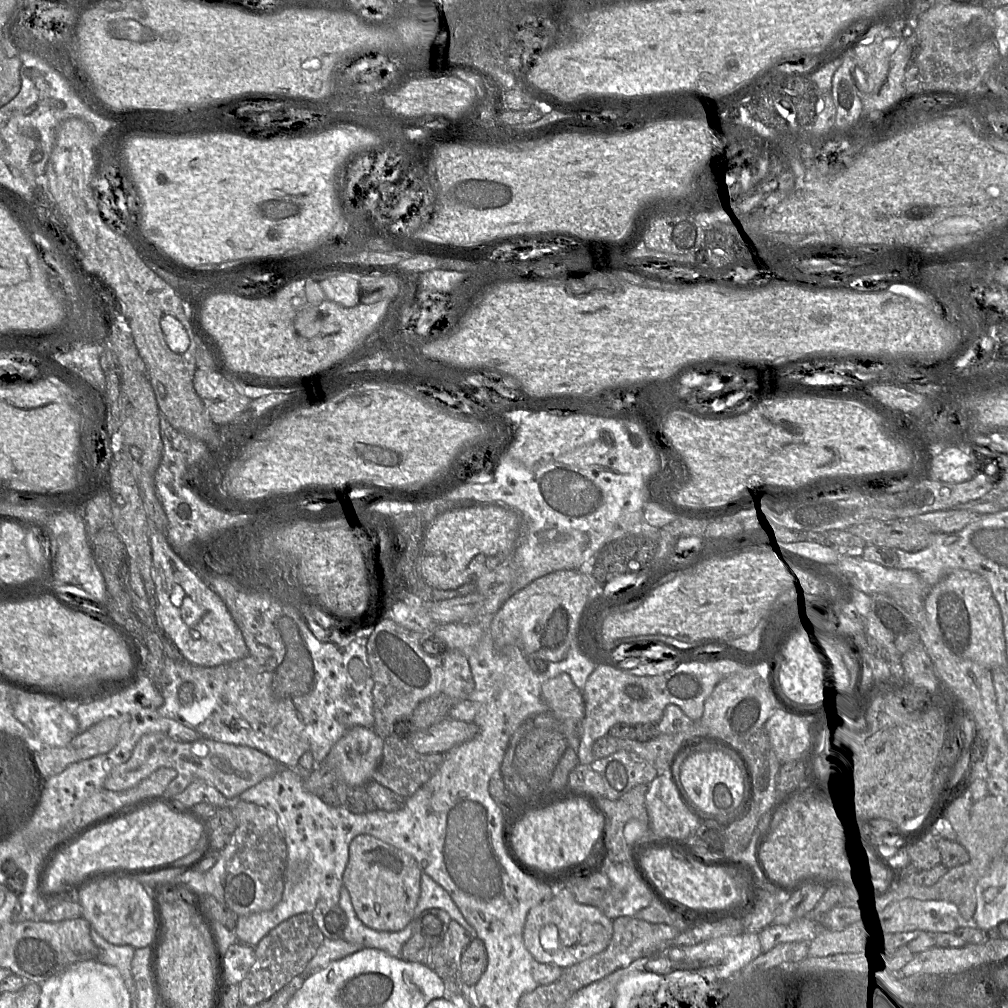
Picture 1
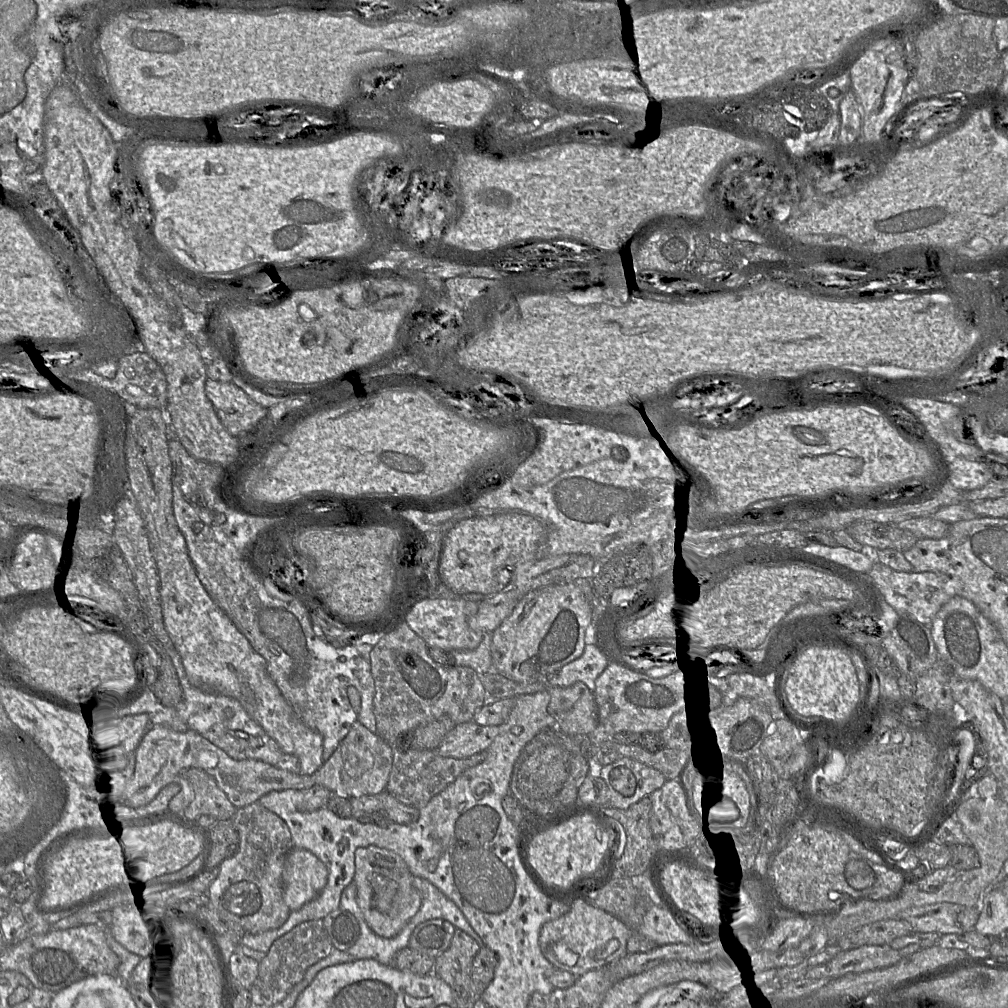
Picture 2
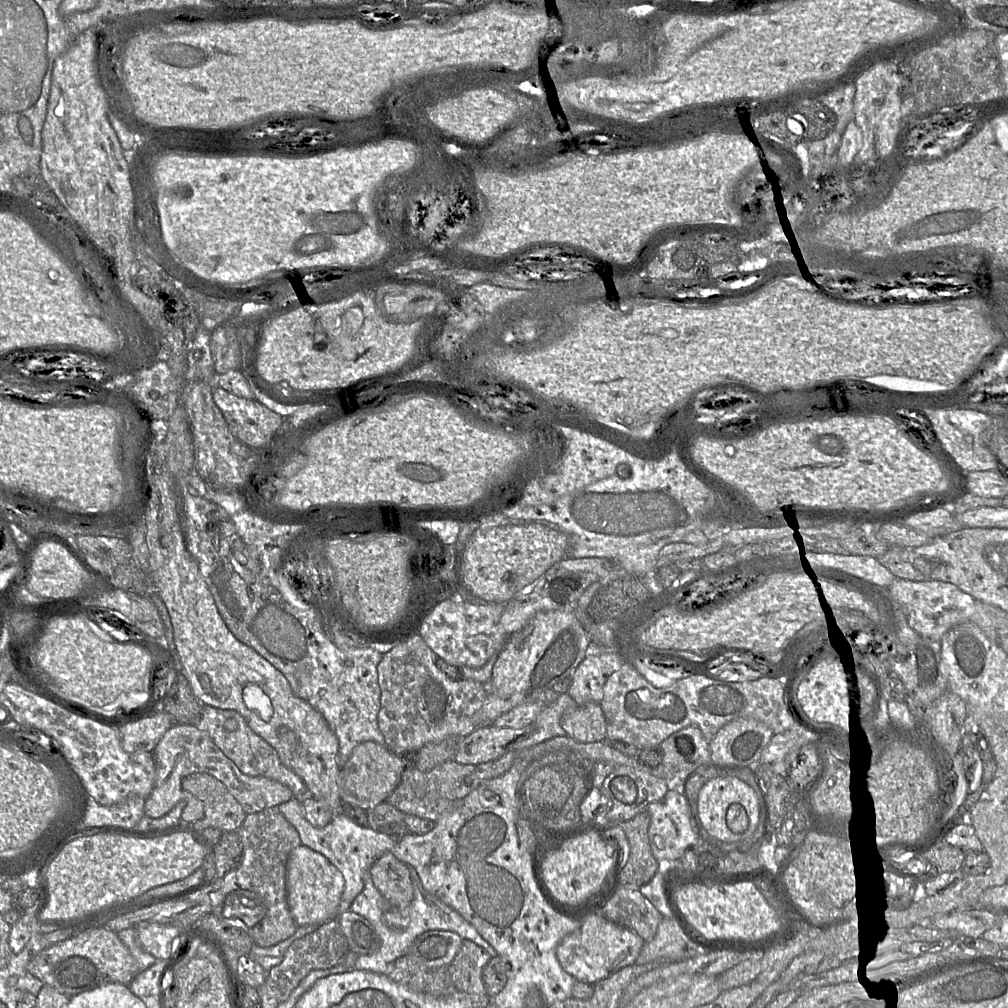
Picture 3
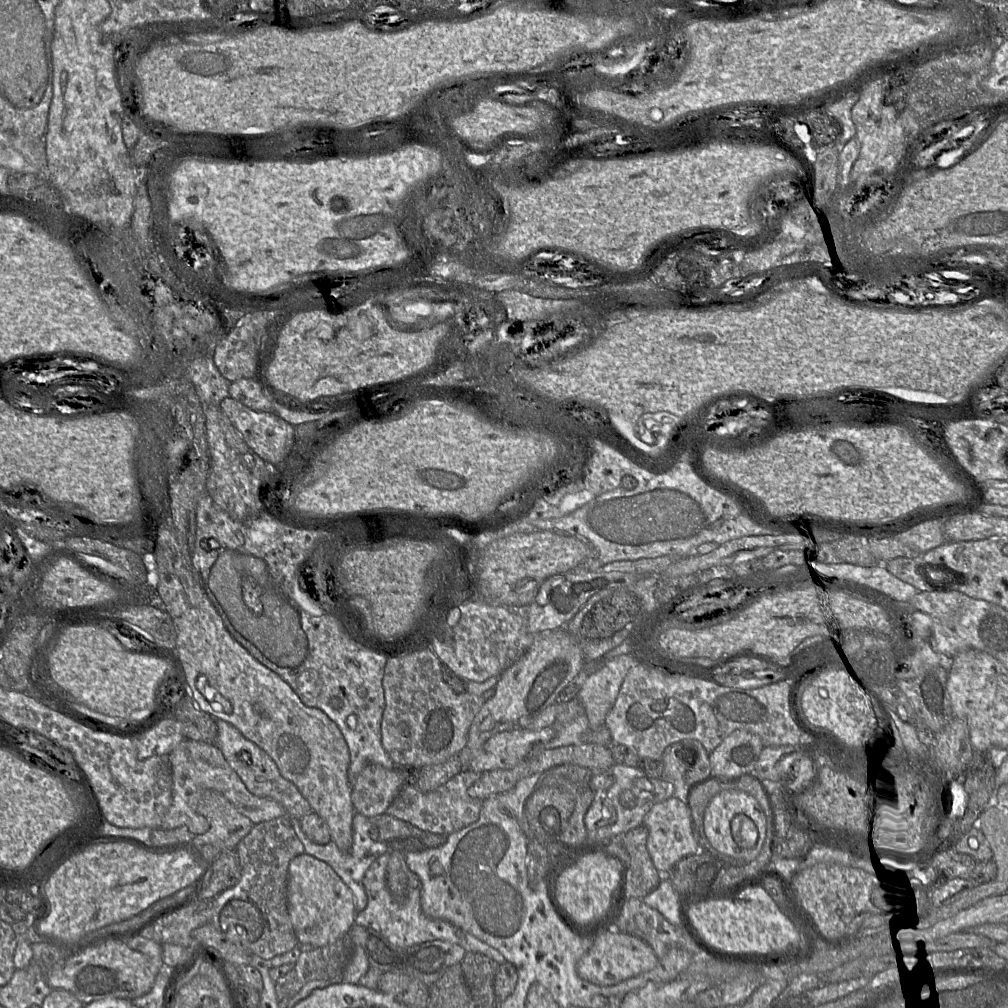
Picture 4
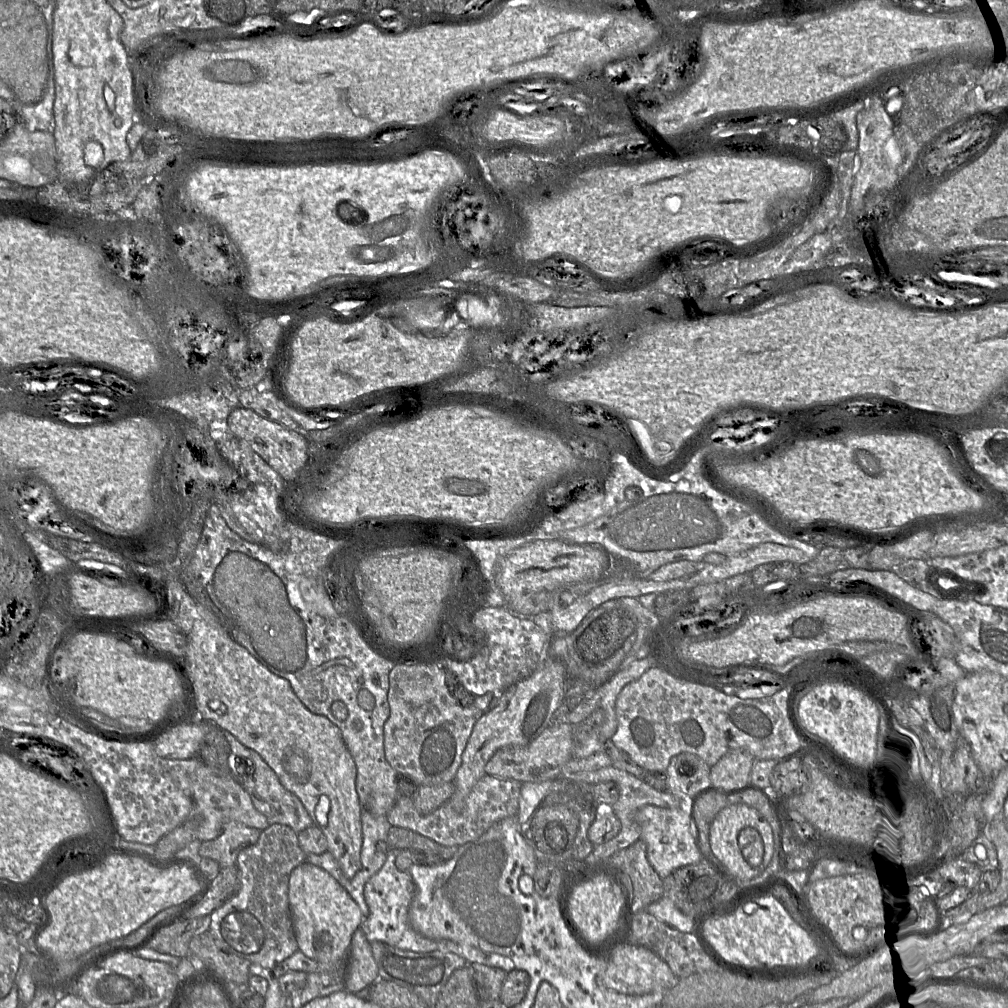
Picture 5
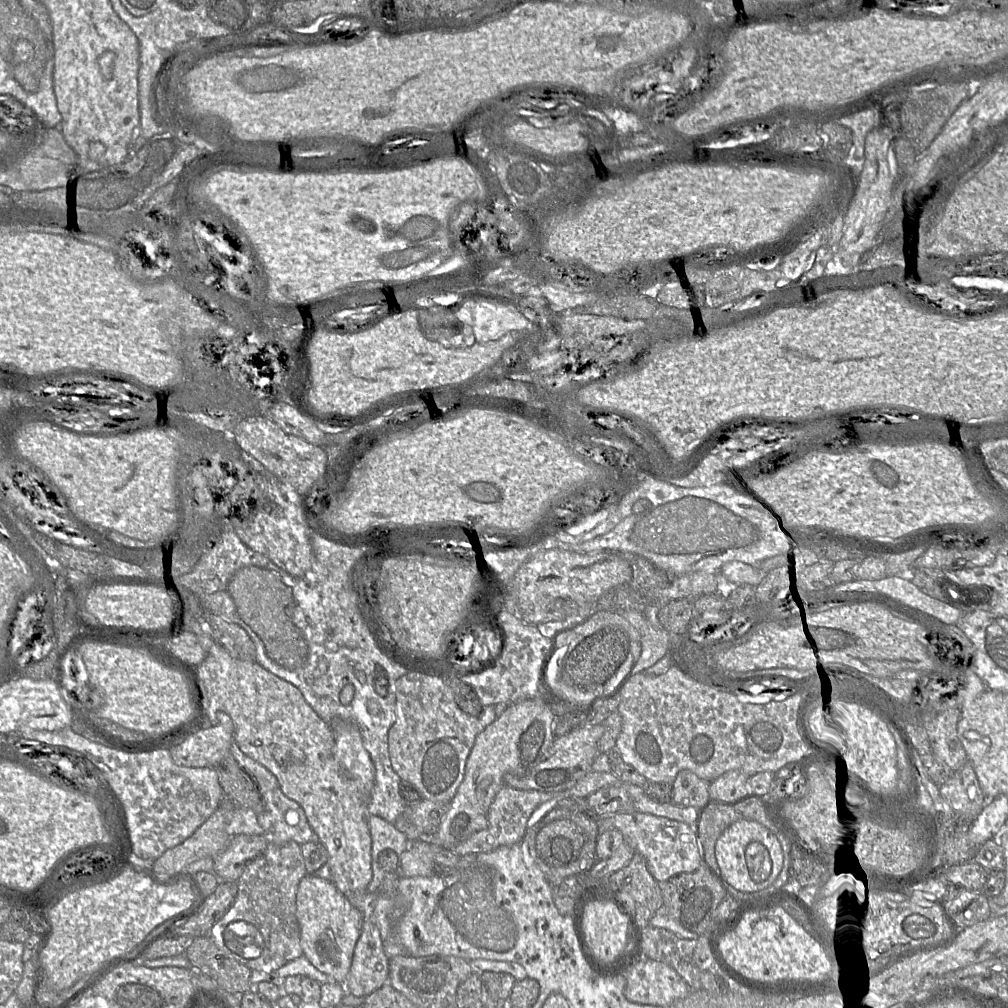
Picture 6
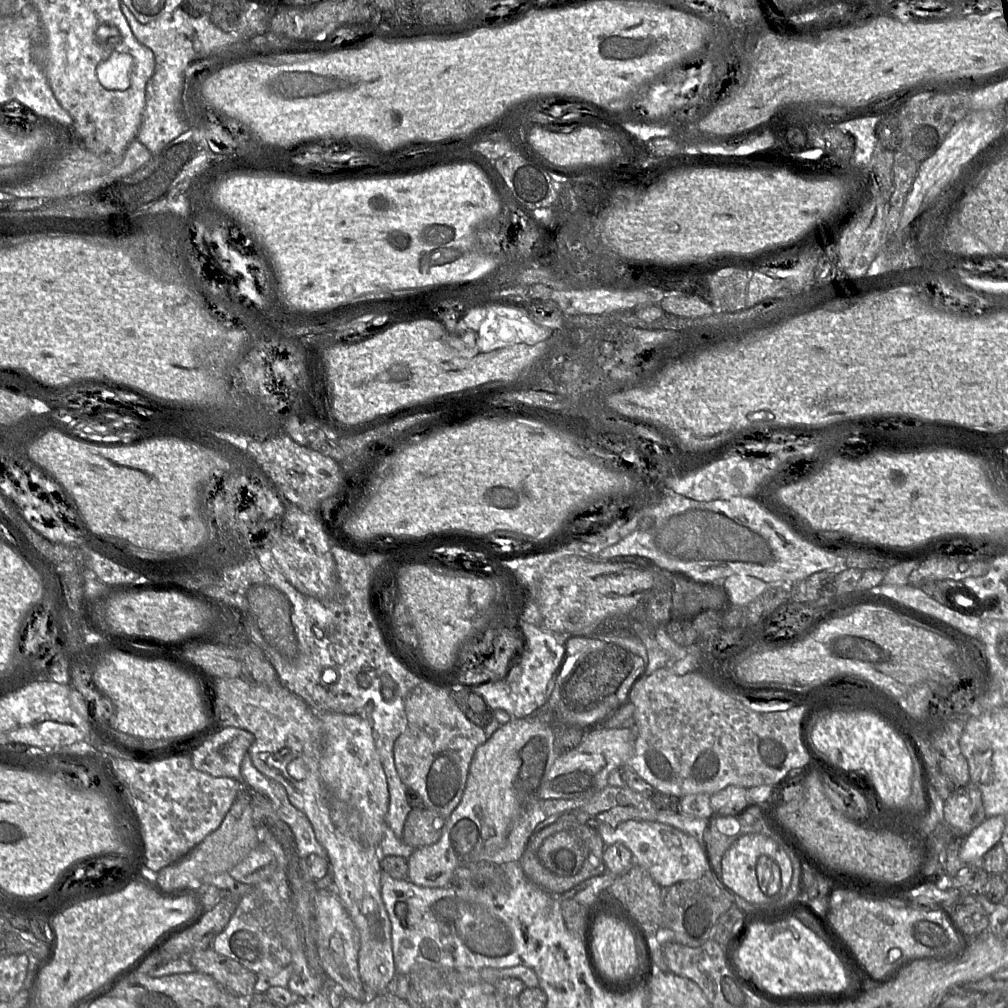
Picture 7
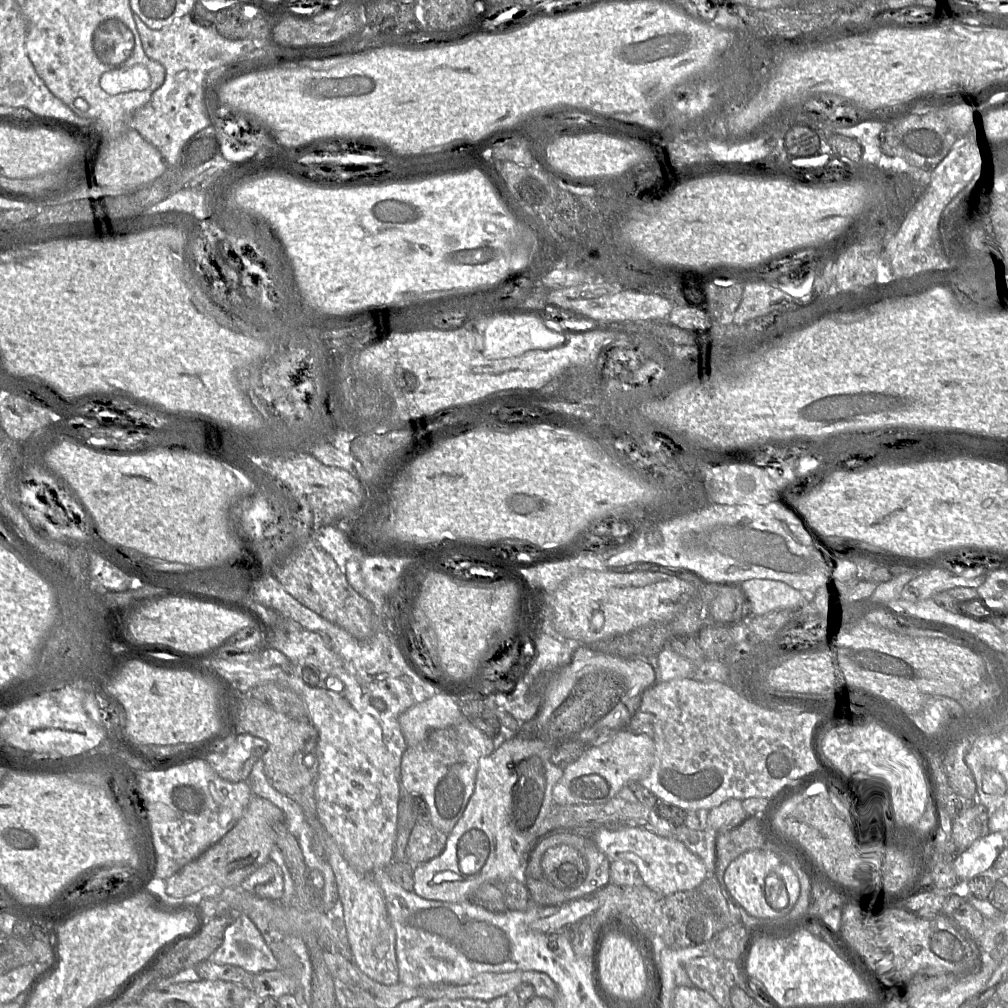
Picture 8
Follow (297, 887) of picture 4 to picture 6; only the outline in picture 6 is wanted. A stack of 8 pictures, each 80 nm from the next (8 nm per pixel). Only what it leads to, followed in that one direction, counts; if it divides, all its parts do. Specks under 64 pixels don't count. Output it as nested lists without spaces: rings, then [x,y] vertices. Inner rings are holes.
[[[307,874],[299,883],[296,912],[303,955],[321,972],[345,986],[362,929],[362,915],[331,880],[315,874]]]

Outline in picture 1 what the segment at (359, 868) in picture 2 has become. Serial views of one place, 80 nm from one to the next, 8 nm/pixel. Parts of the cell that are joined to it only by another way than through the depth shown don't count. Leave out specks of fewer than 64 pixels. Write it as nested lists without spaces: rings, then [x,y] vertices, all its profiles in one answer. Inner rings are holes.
[[[358,835],[349,845],[349,860],[343,875],[359,920],[377,931],[396,932],[414,918],[420,897],[422,871],[415,859],[405,851],[370,835]]]

